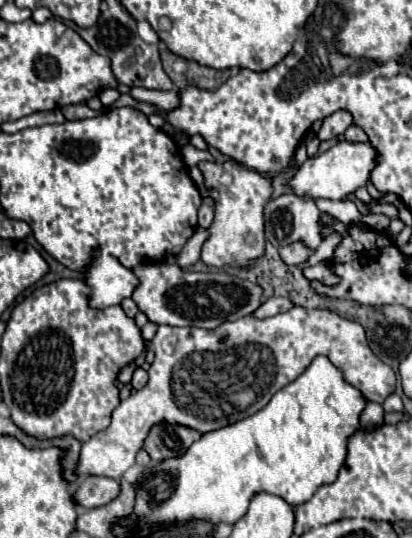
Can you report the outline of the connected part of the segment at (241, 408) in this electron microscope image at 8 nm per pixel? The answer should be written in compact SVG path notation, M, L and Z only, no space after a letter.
M292 307L290 311L278 313L268 319L242 317L238 321L220 325L212 331L198 327L160 325L152 339L152 349L156 353L156 359L148 369L150 381L140 391L130 395L126 401L120 401L120 405L112 413L112 423L108 425L108 429L98 431L94 437L90 437L90 441L82 443L80 459L76 465L76 473L80 477L88 473L120 479L134 465L136 453L142 449L142 443L150 427L156 423L178 423L192 427L200 433L208 433L258 413L276 391L280 391L284 385L292 383L298 375L302 375L302 371L312 363L316 355L326 355L348 379L348 383L354 385L366 397L366 401L382 405L384 399L390 393L394 393L396 387L394 371L388 365L384 365L378 357L374 357L374 353L368 347L368 339L362 325L322 309Z

